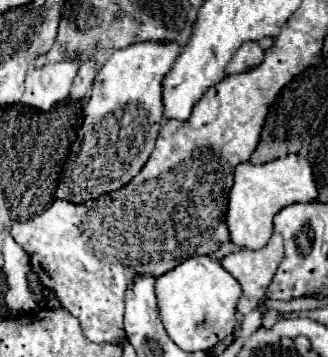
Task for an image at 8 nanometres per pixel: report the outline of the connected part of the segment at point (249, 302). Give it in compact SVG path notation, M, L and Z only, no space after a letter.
M275 232L267 246L261 250L239 250L227 254L221 266L241 284L243 294L239 298L237 310L241 314L251 312L261 298L265 298L267 286L271 284L279 262L283 260L283 238Z

